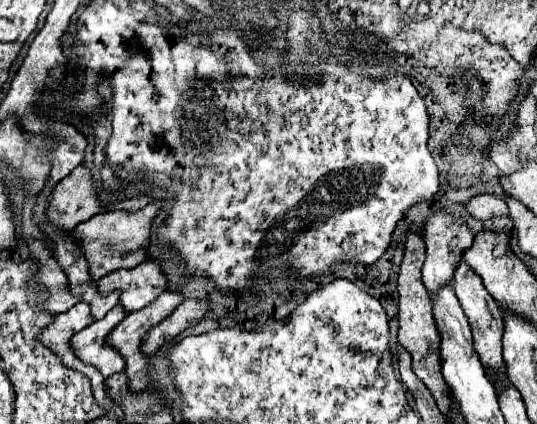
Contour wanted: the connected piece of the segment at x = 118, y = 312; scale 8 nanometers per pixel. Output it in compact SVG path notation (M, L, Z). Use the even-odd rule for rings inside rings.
M113 307L101 321L95 321L93 325L85 327L71 339L75 355L81 361L99 367L99 371L103 371L105 377L111 377L113 373L125 369L125 359L117 357L111 351L111 347L107 345L107 337L111 329L117 327L117 323L121 323L121 319L125 319L127 315L129 311L123 311L121 307Z

